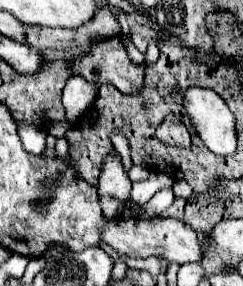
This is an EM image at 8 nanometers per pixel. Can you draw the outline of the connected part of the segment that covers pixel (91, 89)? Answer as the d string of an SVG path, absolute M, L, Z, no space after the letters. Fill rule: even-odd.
M72 75L64 87L62 103L66 107L66 117L74 123L80 115L84 115L98 97L98 85L88 83L80 75Z

